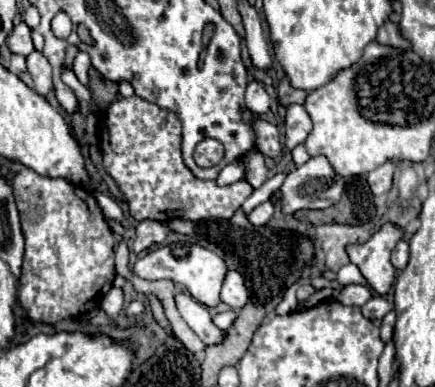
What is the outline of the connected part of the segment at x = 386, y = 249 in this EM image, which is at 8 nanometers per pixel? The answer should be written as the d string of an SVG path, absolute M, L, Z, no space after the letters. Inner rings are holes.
M388 223L366 243L352 243L346 247L350 261L360 269L368 287L378 295L386 295L394 283L396 269L390 263L390 251L400 239L402 231Z

